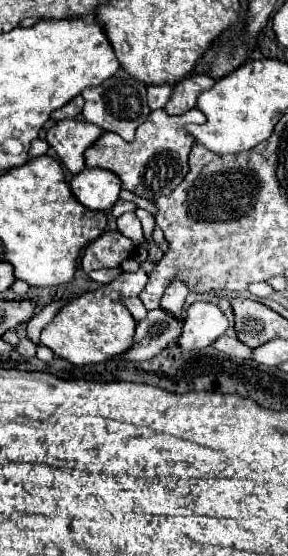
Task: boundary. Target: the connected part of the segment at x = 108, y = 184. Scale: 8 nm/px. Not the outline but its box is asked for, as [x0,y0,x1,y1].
[69,167,121,211]

